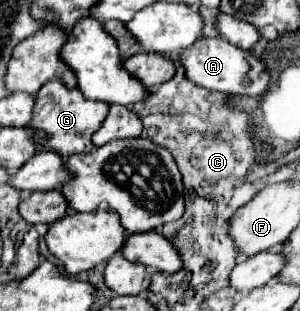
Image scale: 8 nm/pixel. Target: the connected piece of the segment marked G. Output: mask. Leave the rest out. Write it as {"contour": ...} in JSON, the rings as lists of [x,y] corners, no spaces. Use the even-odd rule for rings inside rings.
{"contour":[[[51,80],[47,82],[35,96],[35,112],[33,112],[33,124],[37,130],[43,130],[47,134],[47,140],[43,140],[41,144],[59,152],[61,156],[71,156],[77,152],[89,152],[93,148],[91,136],[93,132],[97,132],[97,128],[101,128],[101,124],[107,118],[109,112],[107,102],[97,102],[97,100],[87,100],[79,88],[69,90],[65,88],[63,80]]]}

